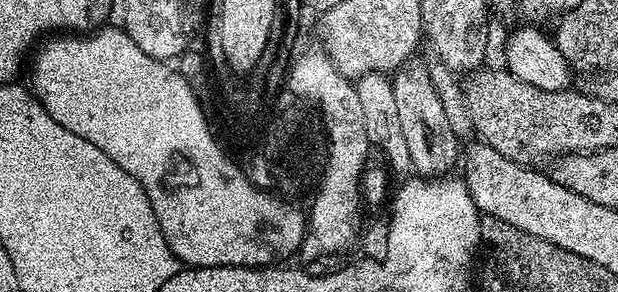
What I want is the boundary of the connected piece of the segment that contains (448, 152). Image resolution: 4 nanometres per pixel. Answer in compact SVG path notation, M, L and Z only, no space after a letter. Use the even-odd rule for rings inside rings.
M409 60L391 75L392 86L394 90L396 111L399 111L399 123L403 131L403 138L406 139L407 147L410 150L410 160L412 161L412 170L417 175L425 178L439 178L447 175L448 170L456 162L456 157L461 157L462 142L456 138L454 131L450 128L449 121L446 120L445 109L438 98L437 89L430 80L430 72L423 61Z

